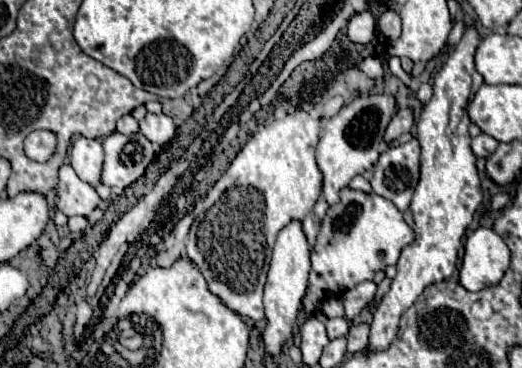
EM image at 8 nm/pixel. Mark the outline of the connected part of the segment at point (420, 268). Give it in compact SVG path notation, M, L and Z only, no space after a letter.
M465 28L457 50L445 60L443 68L437 72L433 80L433 98L425 104L419 116L417 138L421 142L421 178L409 206L415 224L415 240L407 248L403 248L391 288L373 312L367 352L387 350L387 346L397 336L399 318L403 316L403 312L419 298L419 294L429 284L441 282L455 272L457 252L461 248L463 234L469 228L473 214L483 200L475 168L475 154L471 150L471 120L467 116L469 98L484 83L483 77L473 64L477 44L479 40L475 28Z

